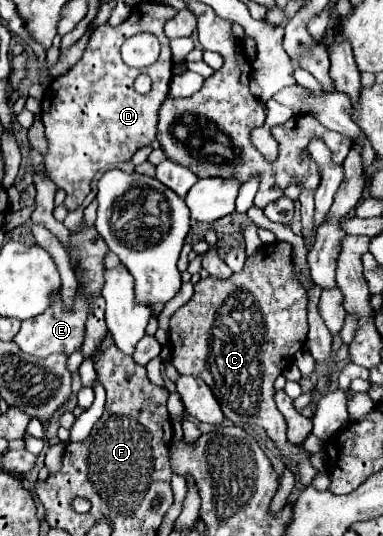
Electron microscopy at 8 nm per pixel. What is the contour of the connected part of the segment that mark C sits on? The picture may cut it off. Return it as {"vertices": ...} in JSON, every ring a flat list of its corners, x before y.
{"vertices":[[270,243,270,245,262,245,260,251,250,257,244,265,244,269,240,273,234,273,228,281,222,281,222,279,216,279,216,277,206,277,206,279,200,279,196,285,194,285,194,295,192,299,180,307,172,317,170,317,170,347,172,347,172,365,178,369,180,375,196,375,200,379,204,379,204,383,212,389,216,401,220,403,222,407,222,413,236,425,260,425,266,429,268,437,274,439,278,443,278,447,282,449,282,455,288,455,296,461,300,461,298,465,298,473,300,473,300,481,304,485,310,485,310,481,318,475,318,469,314,469,306,457,306,453,302,453,298,447,290,445,288,439,286,439,286,421,282,417,282,413,278,411,276,403,274,403,274,381,276,377,284,371,284,367,290,367,292,361,294,361,294,355,296,351,300,351,306,343,306,333,308,333,308,319,306,319,306,313,308,313,308,299,306,299,306,291,304,287,296,281,296,275,294,275,294,265,292,265,292,247,288,243]]}

